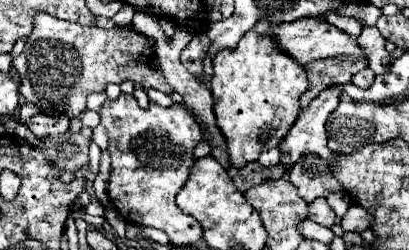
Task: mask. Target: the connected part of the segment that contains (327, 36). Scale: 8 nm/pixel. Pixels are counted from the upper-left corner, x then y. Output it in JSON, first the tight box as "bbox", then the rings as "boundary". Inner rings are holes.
{"bbox":[274,17,366,65],"boundary":[[[308,17],[302,21],[292,21],[286,25],[278,25],[274,29],[274,35],[278,39],[278,45],[282,51],[286,51],[288,55],[292,55],[296,61],[300,61],[302,65],[314,61],[314,59],[326,59],[326,57],[338,57],[338,55],[350,55],[350,57],[358,57],[358,59],[366,59],[364,49],[358,45],[356,37],[348,37],[348,33],[342,33],[342,29],[320,21],[318,17]]]}

